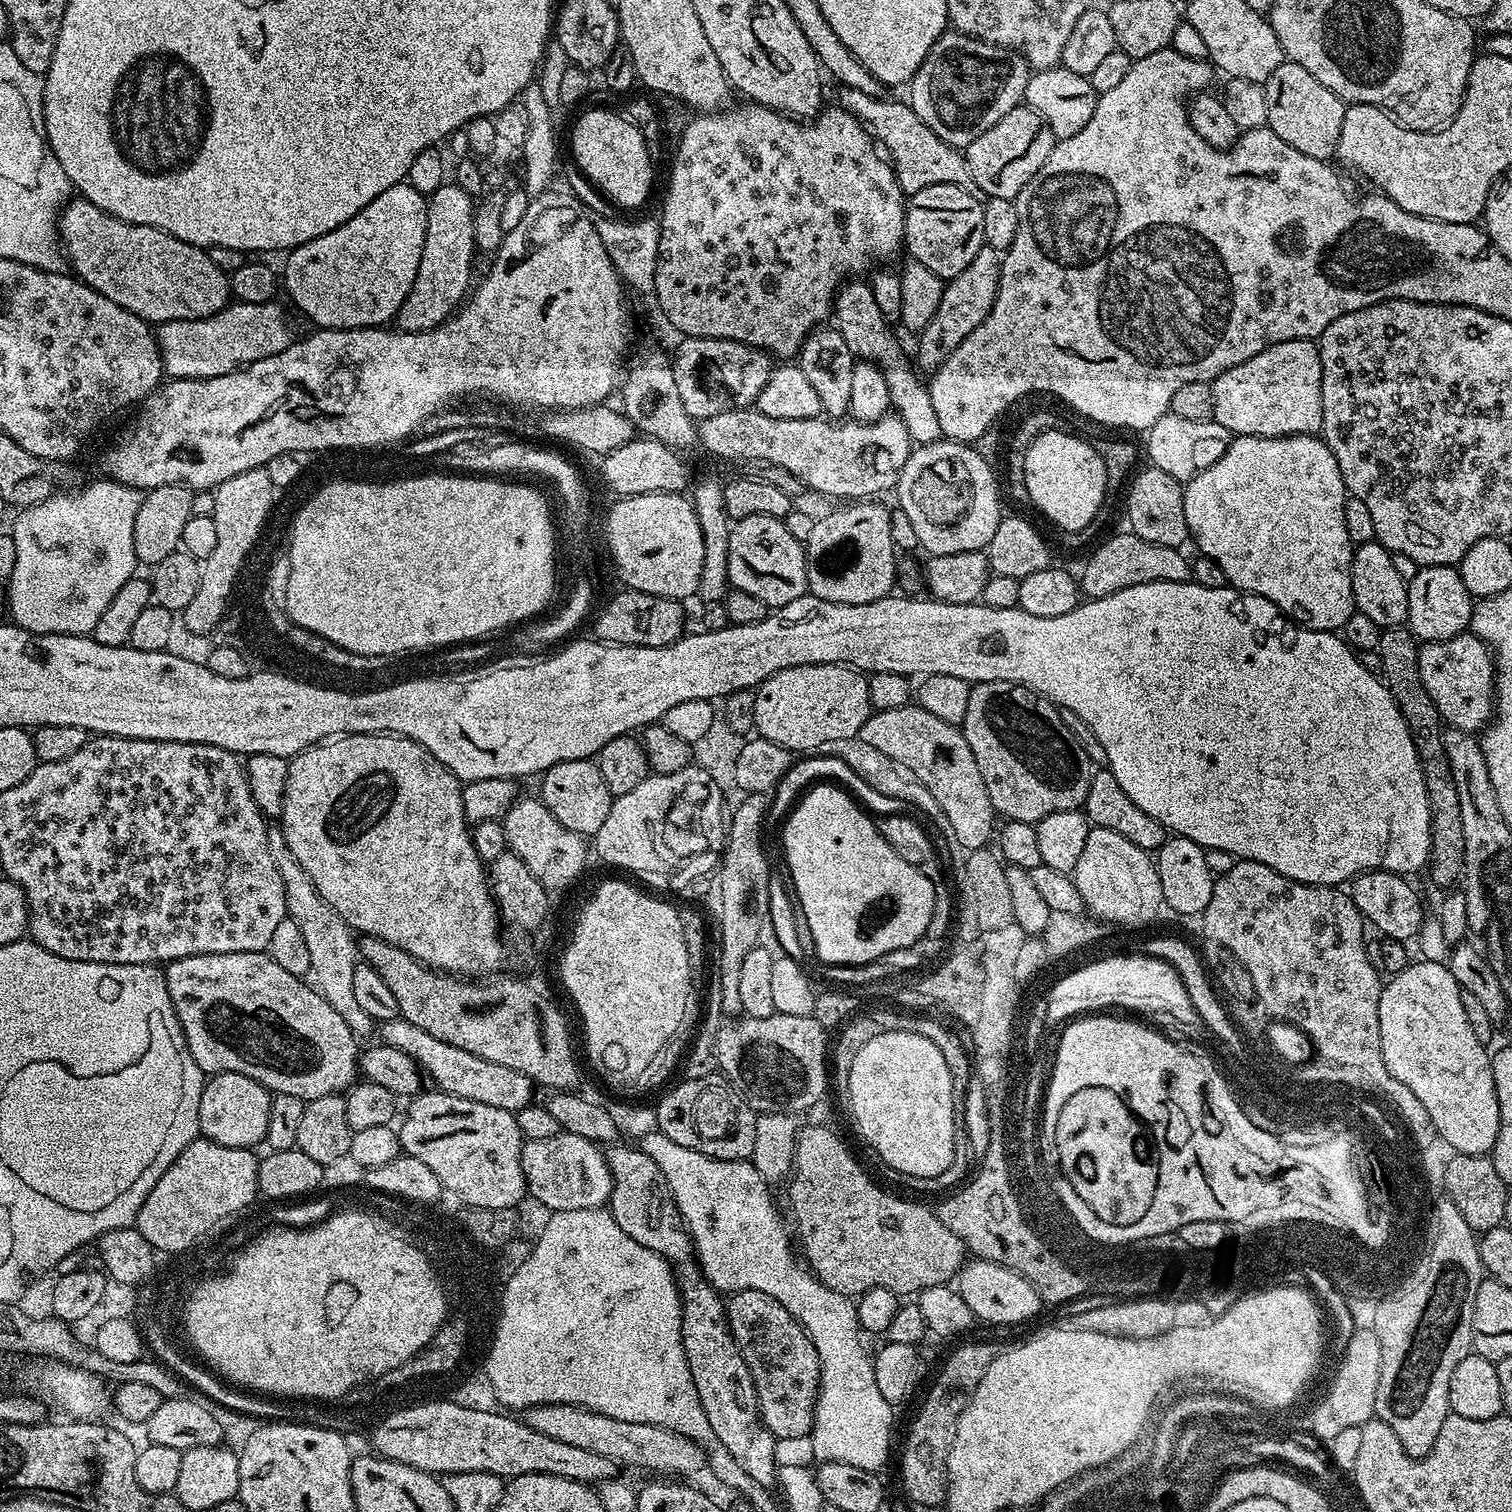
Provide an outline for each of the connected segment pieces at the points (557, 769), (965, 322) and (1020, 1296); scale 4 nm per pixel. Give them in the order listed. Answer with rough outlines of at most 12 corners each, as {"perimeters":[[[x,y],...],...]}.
{"perimeters":[[[558,762],[543,773],[539,799],[588,838],[614,797],[599,765]],[[987,246],[945,283],[914,364],[940,363],[992,313],[1001,253]],[[972,1258],[958,1291],[977,1321],[1036,1316],[1036,1285],[1005,1264]]]}

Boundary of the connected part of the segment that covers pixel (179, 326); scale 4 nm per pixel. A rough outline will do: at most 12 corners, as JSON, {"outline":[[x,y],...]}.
{"outline":[[279,303],[155,329],[165,373],[205,380],[293,343]]}

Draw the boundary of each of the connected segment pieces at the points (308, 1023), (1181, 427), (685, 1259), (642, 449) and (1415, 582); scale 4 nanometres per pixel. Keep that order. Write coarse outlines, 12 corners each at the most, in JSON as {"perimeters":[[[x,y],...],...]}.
{"perimeters":[[[267,951],[164,968],[205,1074],[305,1102],[358,1080],[358,1044]],[[1163,416],[1147,429],[1151,467],[1181,482],[1232,445],[1216,420]],[[613,1143],[607,1211],[668,1261],[706,1419],[746,1474],[775,1485],[778,1441],[725,1297],[696,1265],[672,1185]],[[633,438],[599,461],[613,497],[683,493],[688,464]],[[1430,564],[1408,581],[1417,641],[1469,631],[1474,597],[1459,567]]]}

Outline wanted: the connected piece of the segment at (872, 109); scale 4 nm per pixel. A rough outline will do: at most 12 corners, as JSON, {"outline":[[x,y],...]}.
{"outline":[[844,88],[839,107],[867,125],[911,194],[977,191],[967,155],[911,103]]}

